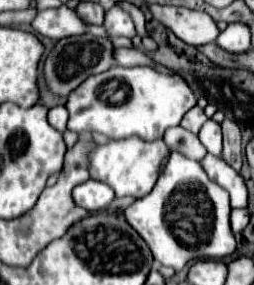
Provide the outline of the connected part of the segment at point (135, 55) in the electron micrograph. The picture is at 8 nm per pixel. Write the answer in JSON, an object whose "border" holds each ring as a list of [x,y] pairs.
{"border":[[[115,48],[115,64],[117,66],[151,66],[157,72],[163,74],[175,74],[173,70],[169,70],[167,66],[161,66],[157,62],[153,62],[145,52],[137,50],[137,48]]]}

